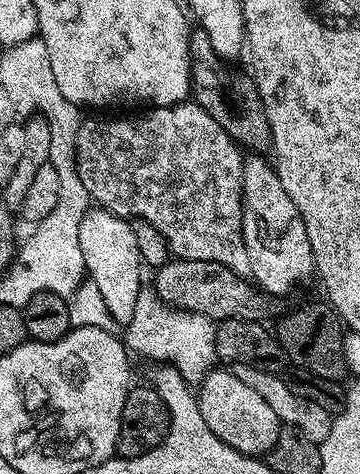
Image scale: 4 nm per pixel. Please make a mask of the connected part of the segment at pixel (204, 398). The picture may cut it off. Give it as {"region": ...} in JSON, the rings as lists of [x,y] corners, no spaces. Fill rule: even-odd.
{"region":[[[214,370],[205,375],[200,381],[196,393],[199,414],[203,414],[203,422],[211,429],[215,438],[222,440],[227,446],[239,450],[244,456],[264,457],[275,446],[275,438],[283,427],[281,419],[267,406],[267,401],[251,386],[239,382],[231,370]],[[201,388],[201,392],[200,392]]]}

